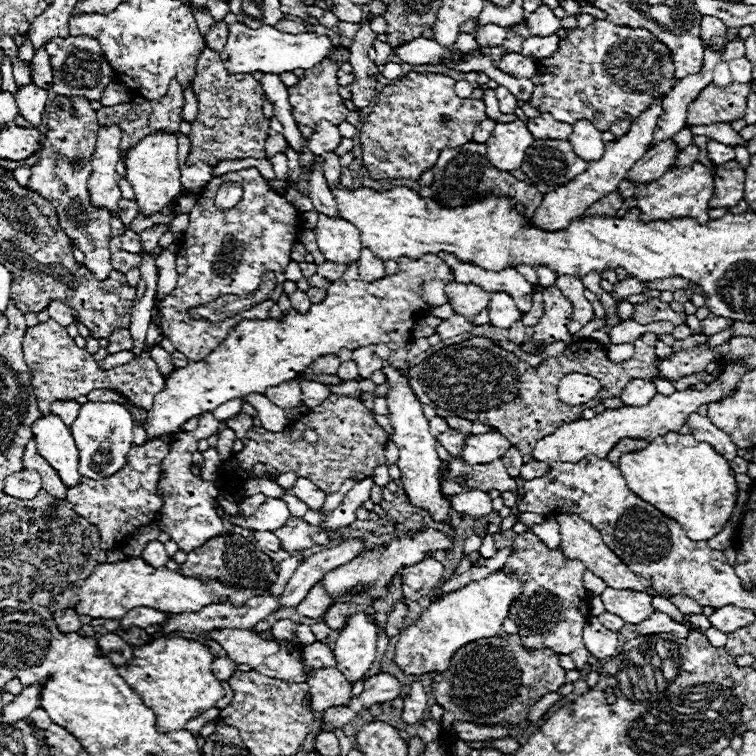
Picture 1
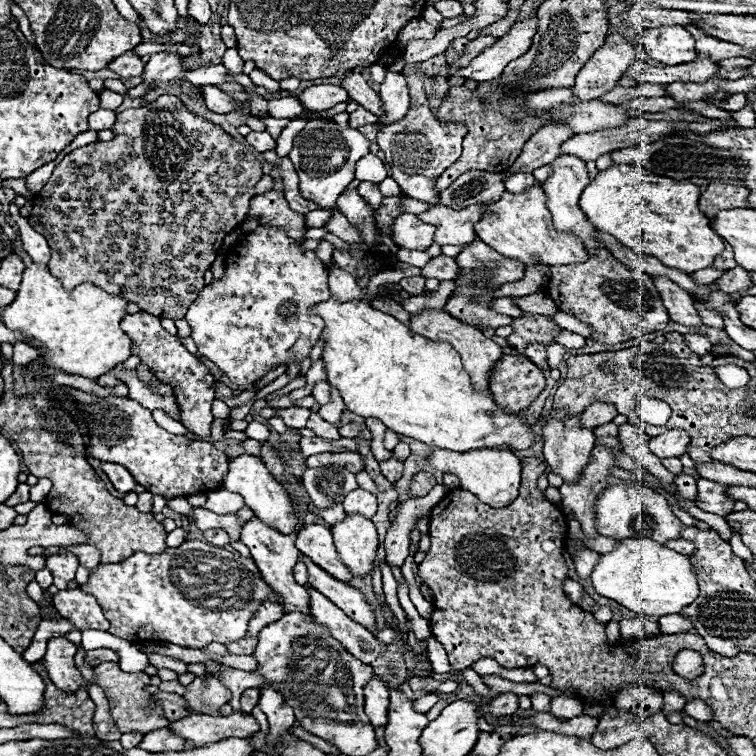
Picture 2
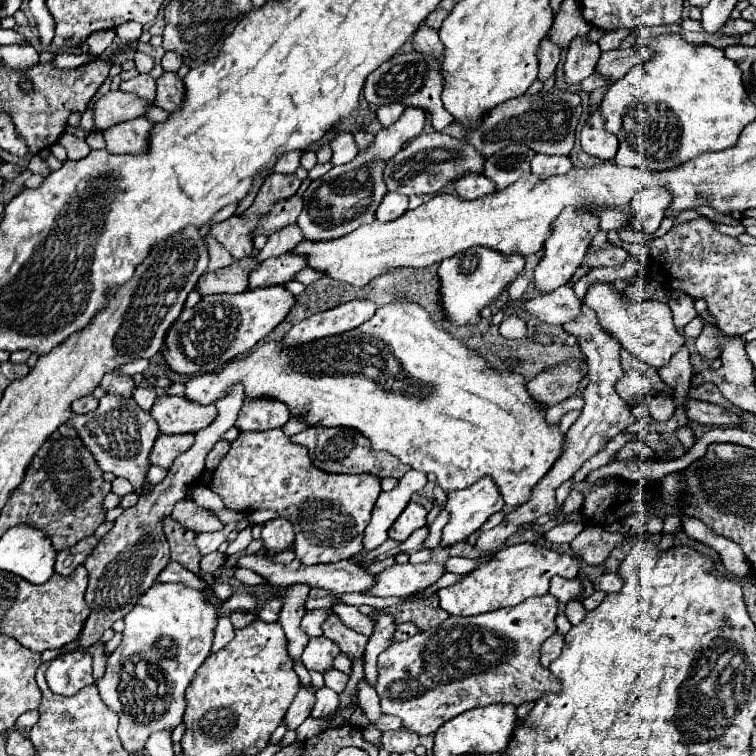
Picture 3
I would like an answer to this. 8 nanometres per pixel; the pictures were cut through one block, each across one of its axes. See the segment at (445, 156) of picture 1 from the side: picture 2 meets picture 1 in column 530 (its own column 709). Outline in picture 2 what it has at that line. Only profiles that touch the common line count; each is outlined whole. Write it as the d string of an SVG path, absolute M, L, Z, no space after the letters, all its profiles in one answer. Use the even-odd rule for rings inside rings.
M710 182L700 196L700 210L712 218L718 210L746 206L748 194L750 190L744 186L734 186L726 182Z

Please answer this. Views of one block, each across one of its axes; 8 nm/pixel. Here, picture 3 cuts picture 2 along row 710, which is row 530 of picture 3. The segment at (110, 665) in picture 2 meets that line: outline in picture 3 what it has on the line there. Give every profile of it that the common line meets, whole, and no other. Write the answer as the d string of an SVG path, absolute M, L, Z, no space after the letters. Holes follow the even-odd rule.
M236 388L232 396L226 396L224 400L216 402L218 418L208 428L204 428L204 432L196 434L194 444L174 460L172 468L168 470L168 476L160 484L156 486L152 484L152 488L148 488L148 496L142 496L134 508L124 510L116 518L114 528L104 538L100 538L96 552L92 552L92 556L88 556L88 560L84 562L88 576L90 576L86 602L92 608L92 612L78 638L80 648L88 648L96 644L100 636L104 634L104 630L108 630L116 620L124 618L134 608L140 594L144 594L144 590L156 582L160 568L168 564L170 550L168 550L168 542L162 530L162 518L168 518L172 514L174 504L186 496L186 492L196 480L202 478L204 458L212 450L212 446L220 440L220 436L234 426L236 416L242 408L242 396L244 392Z

